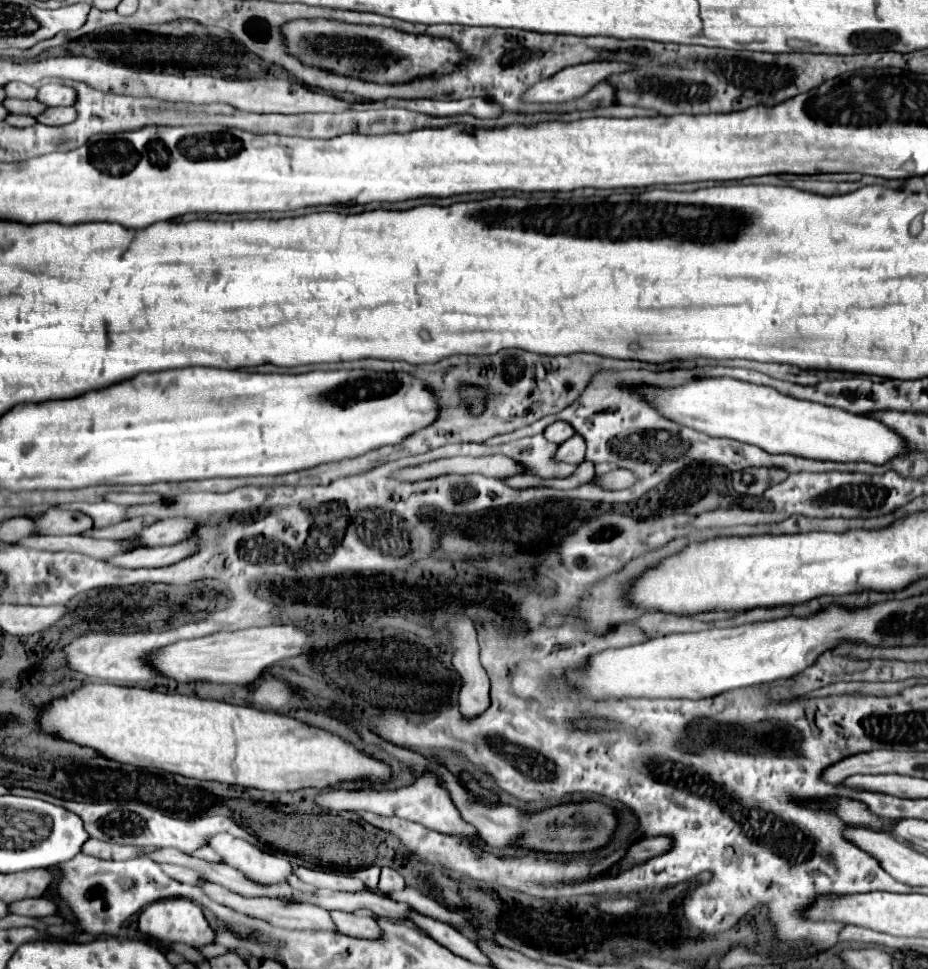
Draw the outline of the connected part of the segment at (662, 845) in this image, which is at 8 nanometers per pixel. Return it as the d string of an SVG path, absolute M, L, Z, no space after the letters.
M647 836L641 838L637 842L633 842L633 846L629 846L629 850L625 852L625 856L617 862L617 866L613 866L613 870L609 870L609 874L621 874L623 870L631 870L633 866L639 866L641 862L647 862L655 856L661 856L669 850L671 846L671 838L669 836Z

